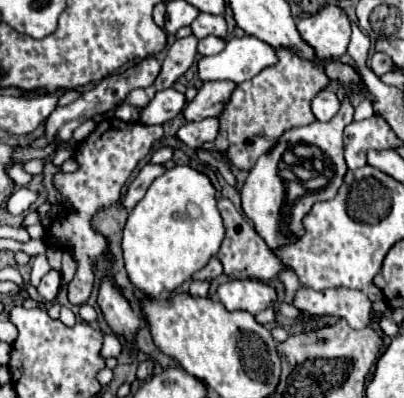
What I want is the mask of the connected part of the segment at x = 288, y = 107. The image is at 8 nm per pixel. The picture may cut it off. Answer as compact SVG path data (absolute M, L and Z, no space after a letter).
M277 47L275 53L279 59L275 65L265 67L251 81L239 83L233 89L223 113L219 115L219 135L213 141L203 143L205 151L219 151L237 169L249 171L263 153L275 147L287 129L317 121L311 111L311 101L331 83L321 63L303 59L287 47Z

